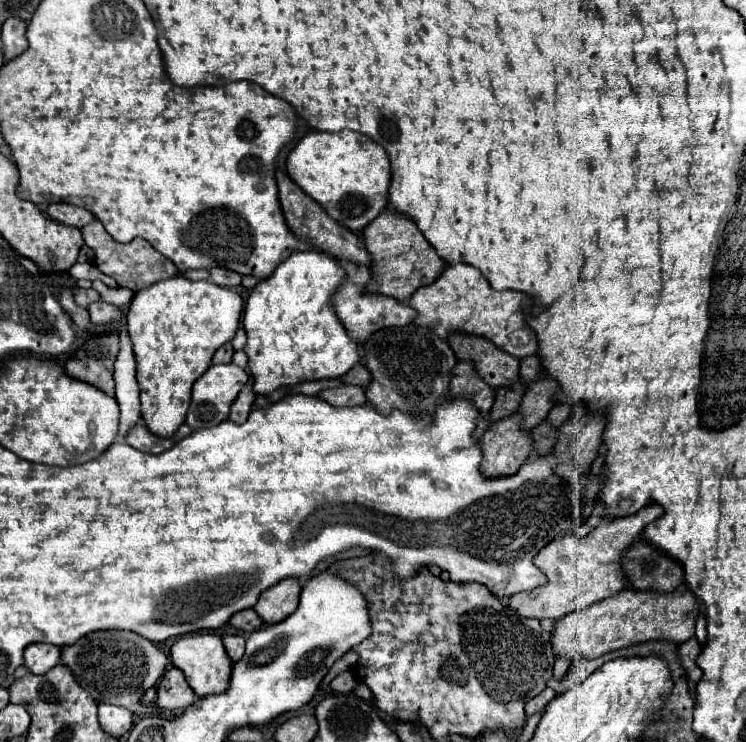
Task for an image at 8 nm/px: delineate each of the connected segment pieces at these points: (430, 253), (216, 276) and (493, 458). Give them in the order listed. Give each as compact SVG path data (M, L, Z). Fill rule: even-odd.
M390 209L380 213L368 227L364 227L362 237L366 251L370 253L372 259L372 267L370 267L372 279L366 285L368 293L378 293L392 297L396 301L406 301L408 297L412 297L412 293L418 287L430 285L434 279L438 279L438 275L446 267L444 261L432 249L432 245L418 231L414 221Z
M214 267L214 269L210 269L210 281L216 283L216 285L220 285L220 287L230 287L232 289L232 287L240 285L242 277L238 273L226 271L222 267Z
M514 413L488 427L478 441L482 449L480 471L484 477L508 477L514 475L532 453L530 433L520 431L520 415Z

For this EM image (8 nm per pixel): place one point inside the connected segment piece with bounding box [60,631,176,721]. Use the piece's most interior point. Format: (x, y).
(110, 665)

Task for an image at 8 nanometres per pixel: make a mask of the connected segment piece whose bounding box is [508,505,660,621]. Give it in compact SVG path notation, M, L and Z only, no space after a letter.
M648 505L646 509L634 515L618 517L598 525L592 533L588 533L582 539L568 537L568 535L564 535L562 539L556 537L554 543L548 543L546 547L542 547L542 551L538 551L534 557L534 565L546 575L548 583L528 593L512 595L508 601L508 607L514 609L522 619L556 621L568 613L586 609L592 603L598 603L606 597L616 595L618 591L624 589L622 571L618 571L618 559L622 559L624 551L634 543L634 539L642 533L642 529L658 517L660 517L660 507Z

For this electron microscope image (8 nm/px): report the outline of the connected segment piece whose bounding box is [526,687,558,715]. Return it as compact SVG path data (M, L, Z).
M546 687L540 695L536 695L534 699L530 699L528 703L526 703L526 715L534 715L534 713L538 713L538 711L542 711L554 697L556 697L558 693L554 691L554 689L550 689L550 687Z

